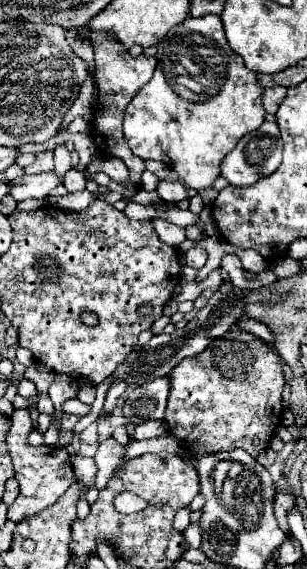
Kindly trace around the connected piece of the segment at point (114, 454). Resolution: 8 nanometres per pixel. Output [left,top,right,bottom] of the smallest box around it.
[96,439,120,491]

